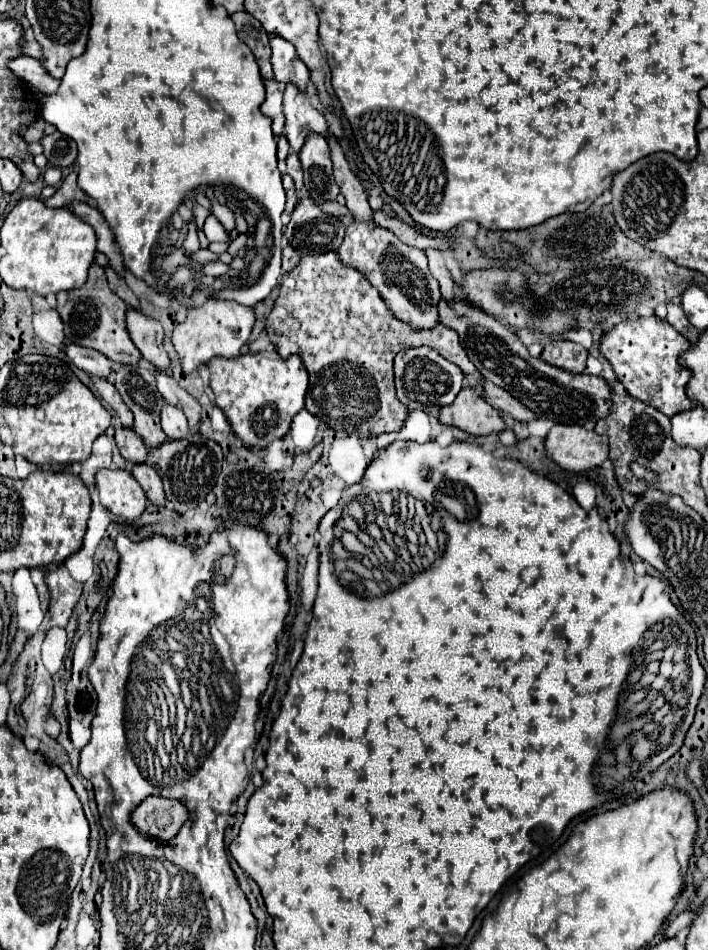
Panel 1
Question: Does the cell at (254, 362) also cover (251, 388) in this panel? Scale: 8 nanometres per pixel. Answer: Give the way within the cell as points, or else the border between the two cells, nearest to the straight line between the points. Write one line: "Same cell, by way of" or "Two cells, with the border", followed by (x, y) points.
Same cell, by way of (247, 380)

